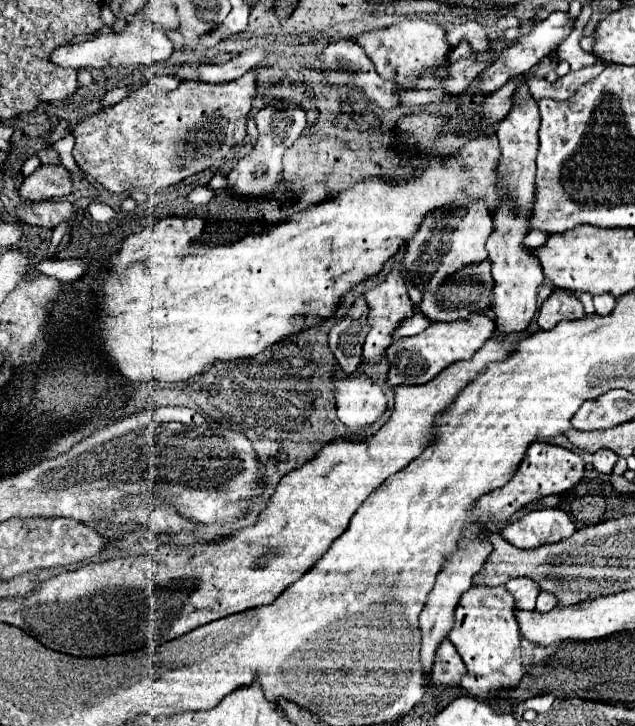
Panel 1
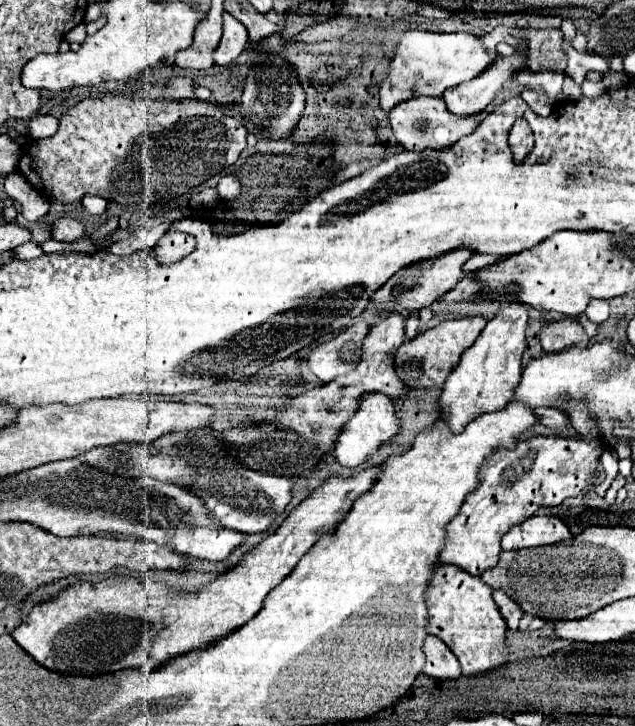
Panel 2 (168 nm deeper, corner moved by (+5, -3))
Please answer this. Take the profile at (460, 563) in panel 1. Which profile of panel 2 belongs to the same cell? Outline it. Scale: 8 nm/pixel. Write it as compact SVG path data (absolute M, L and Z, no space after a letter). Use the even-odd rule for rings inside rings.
M591 432L591 440L583 440L581 434L575 438L563 436L535 436L527 440L519 440L515 448L497 448L489 454L481 468L479 468L479 488L465 496L465 502L457 516L447 524L447 538L443 550L439 554L439 562L455 564L473 576L481 576L487 568L499 562L501 554L501 536L515 524L525 522L543 506L559 506L565 498L579 496L581 492L589 490L595 482L595 472L599 458L605 450L605 444L599 438L599 432Z

